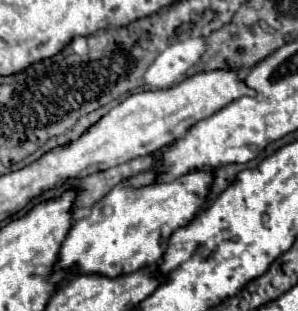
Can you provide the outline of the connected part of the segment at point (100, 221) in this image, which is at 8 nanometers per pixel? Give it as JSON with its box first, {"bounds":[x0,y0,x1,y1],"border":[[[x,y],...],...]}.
{"bounds":[55,170,213,276],"border":[[[199,170],[169,184],[157,184],[153,172],[143,172],[115,186],[105,198],[93,204],[91,214],[73,222],[67,232],[55,270],[75,268],[75,272],[103,272],[103,276],[123,276],[159,264],[167,250],[171,232],[187,226],[203,206],[213,174]]]}

